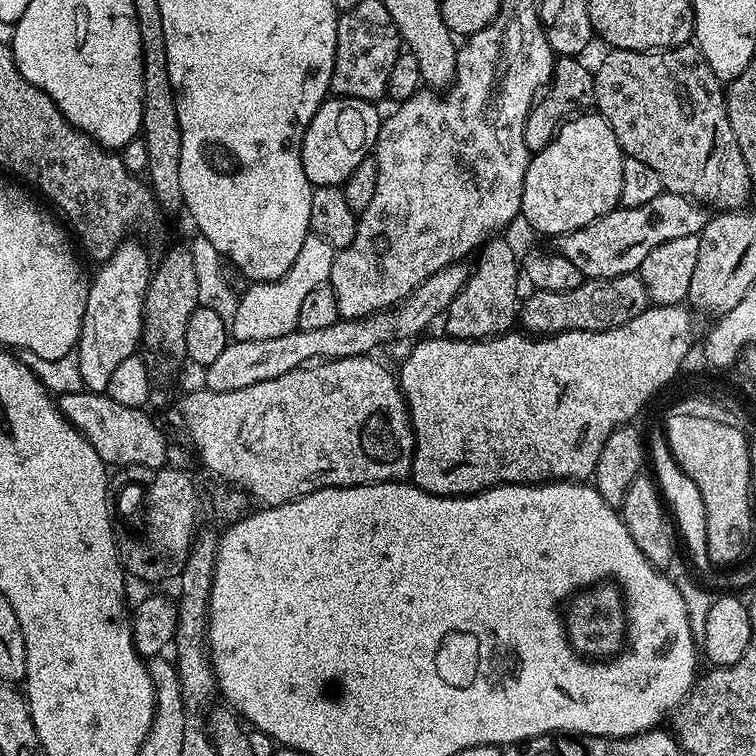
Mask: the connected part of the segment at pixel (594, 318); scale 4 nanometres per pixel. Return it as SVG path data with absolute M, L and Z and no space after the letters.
M639 275L615 276L609 280L585 279L574 290L550 292L536 290L533 296L523 297L518 313L518 324L525 333L537 338L557 336L559 332L601 332L614 330L614 326L622 326L630 322L630 318L638 318L642 310L650 307L648 291Z

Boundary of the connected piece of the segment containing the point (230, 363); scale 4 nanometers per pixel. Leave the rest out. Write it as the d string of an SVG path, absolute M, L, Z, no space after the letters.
M463 263L447 264L444 268L423 282L405 296L395 308L383 312L375 312L372 316L362 316L354 320L343 318L336 321L334 326L326 326L326 330L299 330L290 334L282 334L282 338L262 338L261 340L232 340L222 350L215 362L206 366L208 372L204 376L207 391L229 392L242 390L246 386L254 386L258 382L270 382L270 378L278 378L295 368L303 368L313 362L339 360L346 356L362 356L372 354L376 344L388 344L391 340L404 340L407 336L416 338L427 324L441 319L447 312L450 302L462 290L468 281L470 272Z

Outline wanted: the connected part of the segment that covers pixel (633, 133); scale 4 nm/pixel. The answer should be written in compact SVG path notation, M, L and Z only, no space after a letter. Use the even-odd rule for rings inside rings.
M695 43L654 52L613 48L605 53L604 61L594 68L594 108L610 126L620 151L653 168L658 178L662 178L666 192L690 196L704 206L713 204L716 210L743 209L748 195L754 192L754 186L750 182L746 158L742 158L734 126L730 126L726 88L714 70L710 70L710 62L706 62Z

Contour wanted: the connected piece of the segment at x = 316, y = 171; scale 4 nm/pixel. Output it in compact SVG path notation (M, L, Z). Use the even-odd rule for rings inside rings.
M332 96L325 99L314 114L310 126L304 132L304 141L300 147L302 170L306 178L315 187L343 186L358 170L362 161L369 159L376 147L378 130L382 123L382 112L371 100Z

